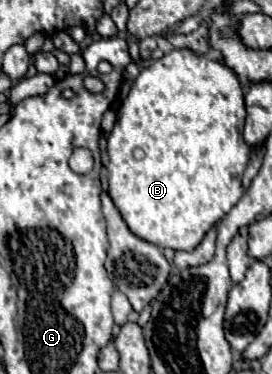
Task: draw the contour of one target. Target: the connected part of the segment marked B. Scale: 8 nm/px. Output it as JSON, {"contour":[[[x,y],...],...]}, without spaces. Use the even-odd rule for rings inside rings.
{"contour":[[[175,49],[151,67],[141,69],[107,141],[109,197],[137,237],[159,247],[193,251],[205,233],[229,213],[243,195],[239,175],[243,175],[251,155],[251,147],[241,137],[243,119],[241,83],[221,61],[207,59],[191,49]]]}

